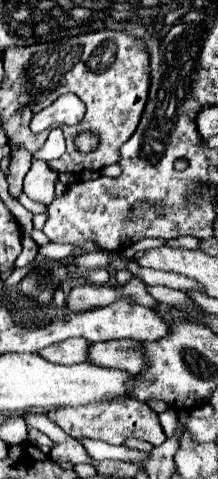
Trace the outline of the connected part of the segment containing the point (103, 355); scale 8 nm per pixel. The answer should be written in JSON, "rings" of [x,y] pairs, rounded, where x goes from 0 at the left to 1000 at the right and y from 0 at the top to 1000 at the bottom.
{"rings":[[[509,710],[509,714],[445,714],[408,718],[399,756],[472,768],[564,772],[601,785],[638,781],[674,760],[656,756],[647,718],[619,710]]]}

